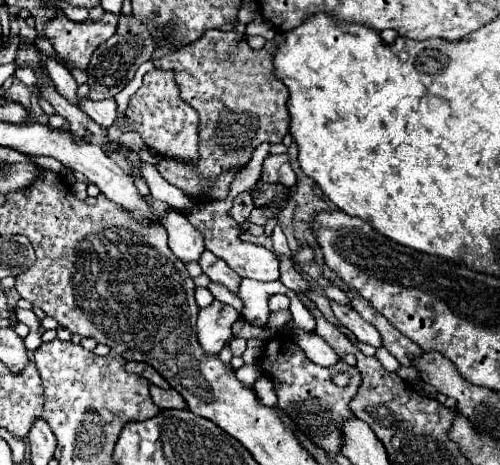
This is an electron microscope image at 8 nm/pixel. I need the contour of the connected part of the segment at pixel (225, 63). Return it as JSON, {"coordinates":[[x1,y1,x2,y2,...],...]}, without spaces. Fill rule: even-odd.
{"coordinates":[[207,31,201,39,195,43,181,47,173,55,165,55,155,61,155,67,159,69,173,69,175,79,181,87,181,97,199,113,201,127,199,127,199,165,183,165,169,159,163,159,157,169,159,173,175,187,183,189,185,195,197,197,203,193,201,177,215,177,225,169,247,165,251,159,253,149,263,143,279,143,289,133,289,111,287,111,287,99,289,91,285,83,275,75,273,57,267,49,255,51,247,45,247,39,235,31]]}

